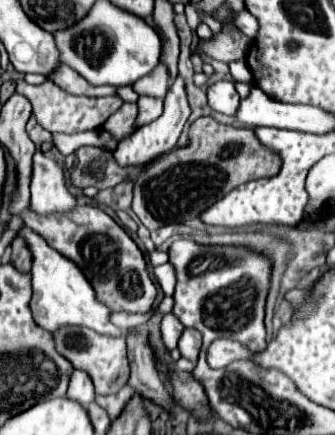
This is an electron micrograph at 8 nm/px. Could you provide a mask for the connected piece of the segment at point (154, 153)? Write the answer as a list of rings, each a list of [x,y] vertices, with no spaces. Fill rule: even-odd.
[[[178,77],[170,85],[170,89],[166,93],[164,113],[156,121],[152,121],[148,125],[142,125],[134,135],[130,135],[128,139],[124,139],[124,141],[118,143],[118,149],[114,153],[116,163],[120,167],[144,167],[146,163],[152,163],[156,157],[172,151],[176,147],[178,139],[180,139],[180,133],[182,133],[184,123],[186,123],[188,117],[190,117],[190,111],[188,111],[188,101],[184,97],[184,81]]]

